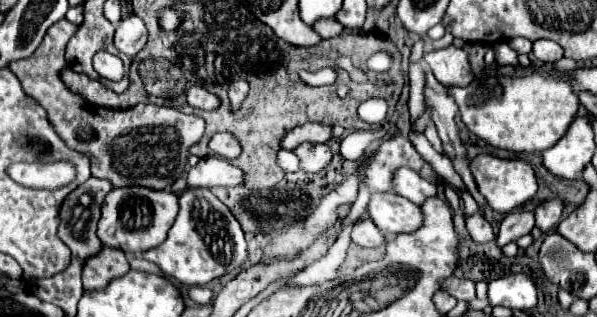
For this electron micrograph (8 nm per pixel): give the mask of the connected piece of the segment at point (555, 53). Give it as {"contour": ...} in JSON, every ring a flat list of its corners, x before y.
{"contour":[[536,40,532,52,542,62,556,62,556,60,560,60,564,56,562,46,552,42,552,40]]}

